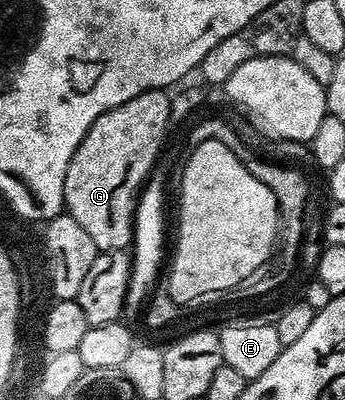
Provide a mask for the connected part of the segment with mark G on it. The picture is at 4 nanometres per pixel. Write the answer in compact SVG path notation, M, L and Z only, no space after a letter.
M148 90L111 108L106 114L94 120L87 136L83 136L79 148L75 148L71 164L67 164L64 209L75 220L79 220L79 225L87 231L87 236L95 240L98 251L125 250L133 242L134 210L139 191L154 169L153 161L161 150L165 129L171 126L170 101L170 95L165 90Z

